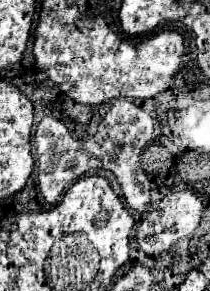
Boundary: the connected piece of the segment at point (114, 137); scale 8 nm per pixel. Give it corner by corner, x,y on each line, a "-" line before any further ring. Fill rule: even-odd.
115,101
115,105
107,111
103,123
99,125
93,139
77,141
71,137
67,127
55,119
55,117
43,117
37,125
35,133
38,186
45,203
57,203
57,199
63,195
63,191
81,175
89,173
91,169
105,169
111,171
116,177
129,177
129,167
135,171
135,183
141,179
140,156
142,151
151,145
153,141
153,117
143,111
141,107
135,107
131,101

